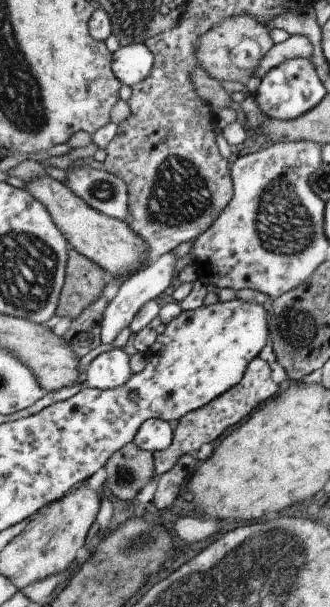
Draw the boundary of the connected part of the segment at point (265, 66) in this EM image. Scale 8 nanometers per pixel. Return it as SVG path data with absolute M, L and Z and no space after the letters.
M287 36L285 41L270 46L270 49L259 58L251 77L260 79L271 67L277 66L283 60L311 57L311 43L305 36Z

